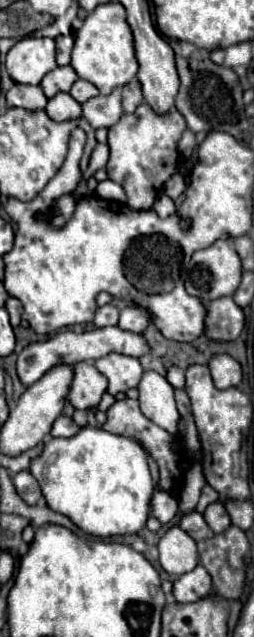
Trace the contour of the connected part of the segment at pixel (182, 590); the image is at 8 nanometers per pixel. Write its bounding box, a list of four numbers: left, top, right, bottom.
[173,564,213,602]

